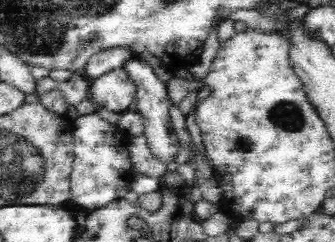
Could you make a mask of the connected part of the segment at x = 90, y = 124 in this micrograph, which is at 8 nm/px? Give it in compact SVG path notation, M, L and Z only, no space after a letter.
M99 114L75 115L73 128L74 159L70 174L70 201L83 206L88 213L123 198L126 193L126 174L132 167L126 144L129 137Z

